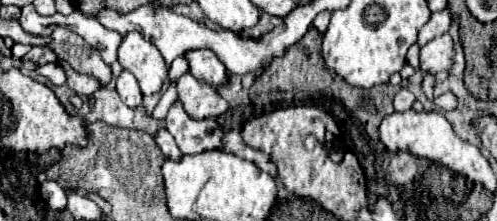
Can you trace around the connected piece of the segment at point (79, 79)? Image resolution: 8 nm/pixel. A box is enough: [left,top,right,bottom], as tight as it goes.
[59,58,99,96]

